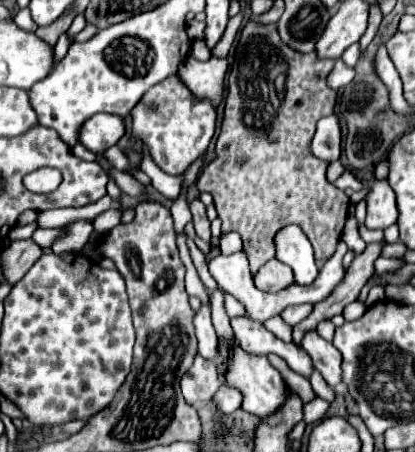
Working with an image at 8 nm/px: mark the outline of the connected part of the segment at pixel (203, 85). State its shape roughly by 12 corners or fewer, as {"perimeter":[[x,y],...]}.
{"perimeter":[[188,57],[178,67],[194,95],[222,101],[228,61]]}

